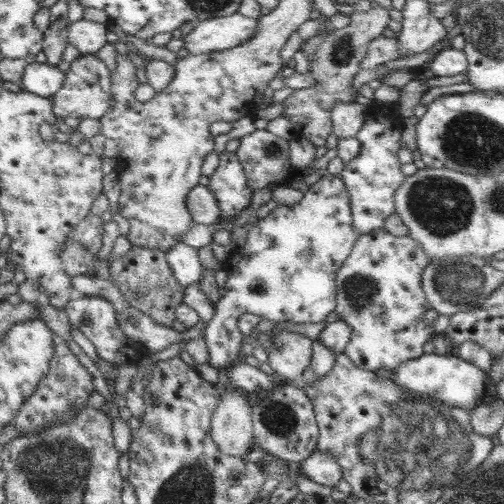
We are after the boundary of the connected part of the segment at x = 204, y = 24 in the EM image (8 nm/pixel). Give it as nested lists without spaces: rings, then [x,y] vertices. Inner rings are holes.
[[[234,13],[217,19],[203,20],[182,38],[189,55],[226,51],[247,43],[257,28],[257,19]]]

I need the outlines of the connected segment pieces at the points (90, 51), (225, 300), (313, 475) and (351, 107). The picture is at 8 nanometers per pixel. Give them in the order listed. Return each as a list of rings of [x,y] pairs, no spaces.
[[[81,20],[70,24],[68,41],[82,55],[94,55],[108,44],[107,26],[91,20]]]
[[[326,173],[320,177],[309,179],[308,190],[302,194],[302,197],[297,200],[295,204],[291,204],[291,206],[288,207],[277,206],[273,208],[268,215],[261,216],[261,219],[253,218],[249,222],[247,244],[241,247],[240,251],[231,259],[228,258],[225,260],[221,266],[221,269],[226,272],[226,280],[223,287],[225,289],[225,294],[218,298],[218,301],[214,304],[214,311],[211,320],[206,322],[204,325],[203,339],[208,352],[208,361],[206,363],[220,372],[222,368],[227,368],[230,364],[236,362],[237,359],[240,359],[238,351],[243,335],[239,332],[239,329],[237,329],[237,325],[235,324],[237,324],[239,316],[243,313],[257,314],[257,316],[260,316],[263,320],[274,320],[277,322],[285,322],[286,320],[289,320],[289,322],[299,322],[299,324],[301,324],[301,322],[321,322],[321,320],[324,320],[325,316],[327,316],[329,312],[333,311],[336,305],[335,273],[346,260],[358,235],[359,234],[352,227],[348,192],[343,182],[341,182],[339,175],[336,174],[333,175]]]
[[[313,449],[311,456],[299,463],[301,473],[315,484],[334,488],[342,479],[339,465],[327,452]]]
[[[335,103],[331,107],[331,133],[338,138],[355,137],[367,118],[367,106],[359,103]]]

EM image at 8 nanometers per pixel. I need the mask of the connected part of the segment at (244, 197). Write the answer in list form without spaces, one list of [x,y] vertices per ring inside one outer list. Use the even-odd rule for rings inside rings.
[[[226,150],[218,153],[218,165],[208,176],[206,187],[213,193],[220,210],[220,218],[239,214],[250,204],[253,190],[247,185],[243,166],[236,153]]]

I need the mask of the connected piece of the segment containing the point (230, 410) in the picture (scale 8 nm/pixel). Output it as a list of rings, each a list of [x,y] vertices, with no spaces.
[[[227,388],[212,414],[212,440],[225,456],[244,458],[253,444],[252,422],[245,394]]]

